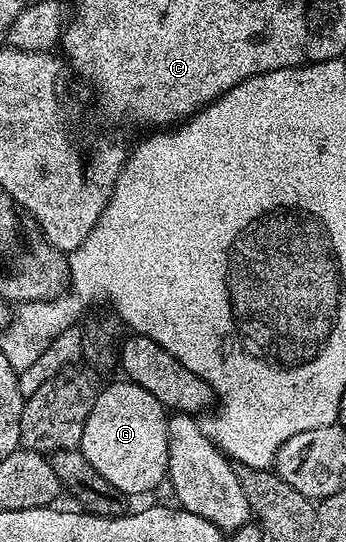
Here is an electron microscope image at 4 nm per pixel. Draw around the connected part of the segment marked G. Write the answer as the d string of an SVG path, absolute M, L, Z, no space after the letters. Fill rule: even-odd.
M120 380L113 382L98 391L95 404L92 406L91 415L84 424L83 438L78 449L89 464L108 483L119 488L122 494L145 494L155 489L161 482L164 483L169 469L169 457L167 456L167 412L162 403L147 392L145 388L139 387L134 382Z

